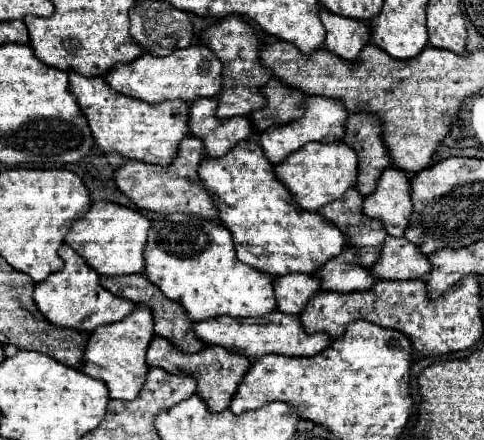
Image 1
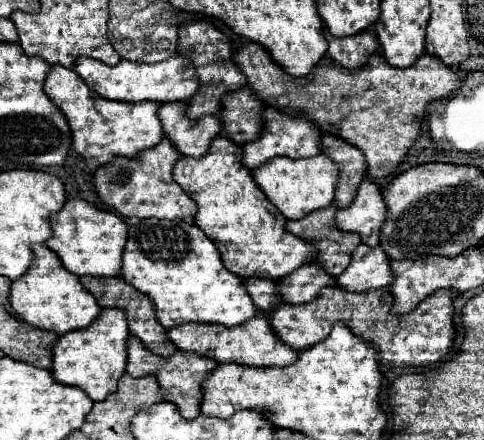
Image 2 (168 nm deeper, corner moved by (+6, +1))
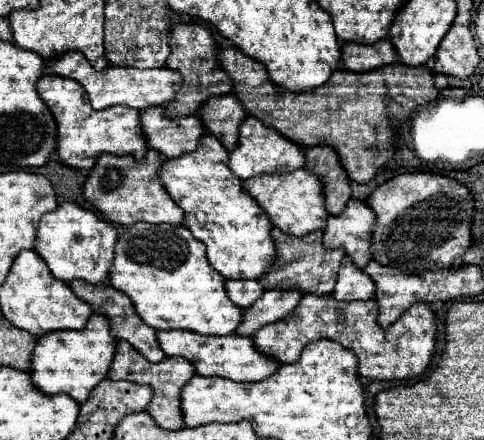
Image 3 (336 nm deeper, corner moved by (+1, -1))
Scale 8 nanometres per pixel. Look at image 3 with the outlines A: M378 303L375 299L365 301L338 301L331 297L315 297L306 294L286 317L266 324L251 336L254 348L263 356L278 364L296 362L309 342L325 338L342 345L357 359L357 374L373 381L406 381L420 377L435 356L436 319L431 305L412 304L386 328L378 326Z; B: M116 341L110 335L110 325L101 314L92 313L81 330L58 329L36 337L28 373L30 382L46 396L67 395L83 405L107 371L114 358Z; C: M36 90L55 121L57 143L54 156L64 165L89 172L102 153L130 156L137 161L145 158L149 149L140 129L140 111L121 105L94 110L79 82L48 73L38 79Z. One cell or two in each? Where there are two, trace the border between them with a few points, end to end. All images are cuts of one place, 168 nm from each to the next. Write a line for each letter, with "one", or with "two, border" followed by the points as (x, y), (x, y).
A: one
B: one
C: one

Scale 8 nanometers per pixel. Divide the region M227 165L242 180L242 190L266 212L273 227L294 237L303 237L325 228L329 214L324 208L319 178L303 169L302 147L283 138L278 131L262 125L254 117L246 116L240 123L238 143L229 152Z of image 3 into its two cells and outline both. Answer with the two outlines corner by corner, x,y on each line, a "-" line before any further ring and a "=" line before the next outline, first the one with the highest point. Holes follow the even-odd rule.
246,116
240,123
237,146
229,152
228,169
242,181
264,174
282,175
303,168
303,149
288,138
283,138
278,131
270,129
257,121
256,118
=
299,168
282,175
253,176
242,181
242,190
254,198
255,203
266,212
271,225
285,234
303,237
308,233
323,230
326,226
329,214
324,208
323,189
320,188
319,178
307,173
306,169

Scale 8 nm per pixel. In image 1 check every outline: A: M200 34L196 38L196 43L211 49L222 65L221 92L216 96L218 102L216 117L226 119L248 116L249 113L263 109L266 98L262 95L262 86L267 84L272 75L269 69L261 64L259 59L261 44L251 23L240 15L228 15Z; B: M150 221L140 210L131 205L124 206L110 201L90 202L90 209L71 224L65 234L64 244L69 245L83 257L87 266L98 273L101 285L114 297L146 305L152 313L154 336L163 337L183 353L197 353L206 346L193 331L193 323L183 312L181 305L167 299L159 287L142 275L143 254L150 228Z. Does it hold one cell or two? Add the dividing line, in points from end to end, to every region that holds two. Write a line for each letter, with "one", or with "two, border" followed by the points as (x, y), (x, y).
A: one
B: two, border (141, 273), (120, 275), (100, 276)

